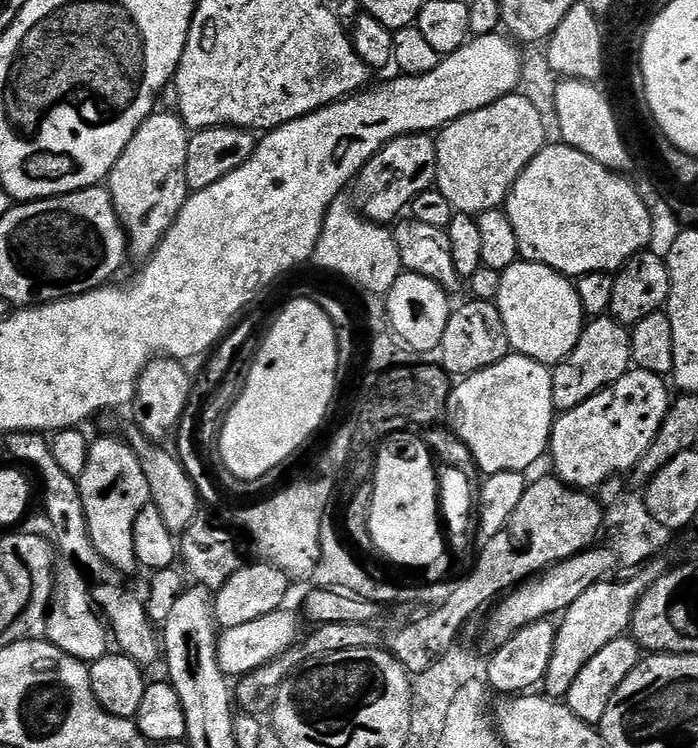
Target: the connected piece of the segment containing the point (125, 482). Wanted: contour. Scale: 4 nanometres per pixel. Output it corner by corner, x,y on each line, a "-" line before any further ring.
112,436
93,439
88,445
86,466
78,477
78,483
82,510
94,550
111,568
121,574
129,574
138,568
134,550
134,522
138,522
138,514
149,507
152,495
140,457
134,448
125,441
124,444

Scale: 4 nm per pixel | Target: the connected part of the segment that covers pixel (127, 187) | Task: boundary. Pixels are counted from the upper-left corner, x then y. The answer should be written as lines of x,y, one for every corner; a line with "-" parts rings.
153,111
142,126
138,126
106,181
116,216
124,227
127,251
139,258
152,255
190,195
186,186
186,146
190,130
175,111
160,111

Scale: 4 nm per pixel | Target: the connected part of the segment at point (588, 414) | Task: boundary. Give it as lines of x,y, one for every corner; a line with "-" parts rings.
630,370
609,388
604,388
598,394
594,394
594,398
582,402
582,406
574,406
574,410
559,413
552,421
550,445
550,460
552,456
552,464
556,467
554,472
559,480
569,488
596,490
610,479
631,473
636,463
646,454
646,450
650,450
668,413
670,395
668,396
668,388
664,384
667,384
665,377

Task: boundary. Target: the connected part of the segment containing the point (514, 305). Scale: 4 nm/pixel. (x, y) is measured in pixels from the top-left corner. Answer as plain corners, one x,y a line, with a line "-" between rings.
521,259
501,272
500,278
494,303
506,326
509,349
515,355
534,358
549,366
560,364
570,350
578,346
578,338
584,333
586,323
575,283
550,266

